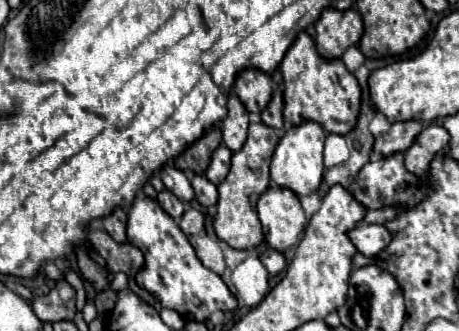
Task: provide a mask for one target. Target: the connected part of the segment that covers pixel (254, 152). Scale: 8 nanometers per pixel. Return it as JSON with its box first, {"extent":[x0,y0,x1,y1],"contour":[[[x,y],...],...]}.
{"extent":[214,123,276,249],"contour":[[[250,123],[248,139],[240,151],[234,153],[230,171],[226,179],[218,185],[220,199],[216,203],[216,215],[214,215],[214,231],[220,241],[228,243],[234,249],[256,249],[262,239],[262,225],[256,213],[256,201],[270,185],[270,173],[268,173],[268,161],[272,159],[272,153],[276,149],[276,131],[272,127],[266,127],[264,123]]]}

